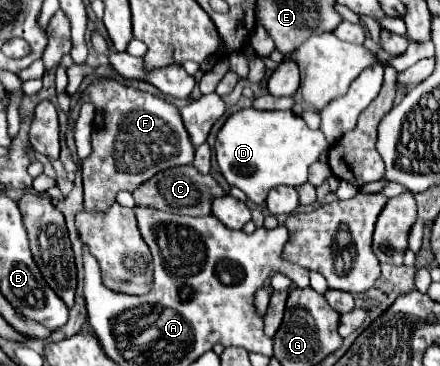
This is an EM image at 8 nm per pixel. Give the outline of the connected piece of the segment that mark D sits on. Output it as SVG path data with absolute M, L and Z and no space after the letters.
M253 107L229 115L217 133L215 143L217 163L227 183L245 191L257 205L261 205L267 199L269 189L277 185L299 187L307 183L309 165L319 161L325 149L329 149L325 135L309 129L293 111L259 111Z

